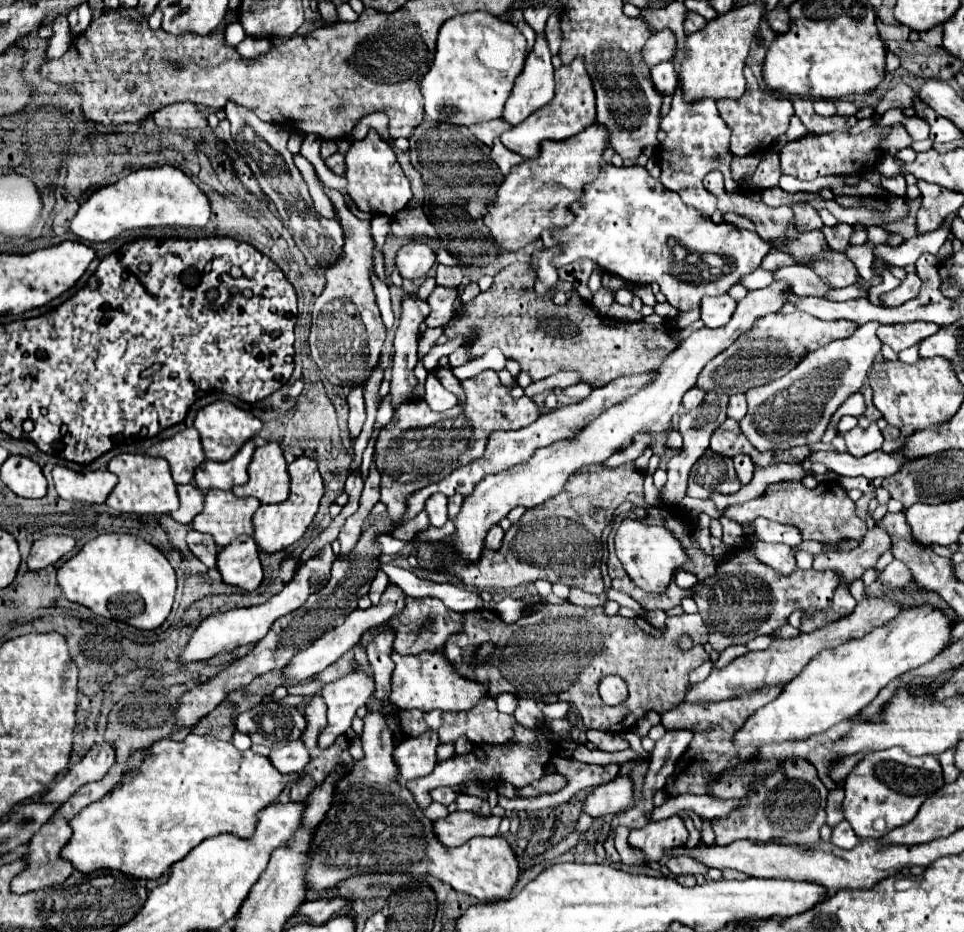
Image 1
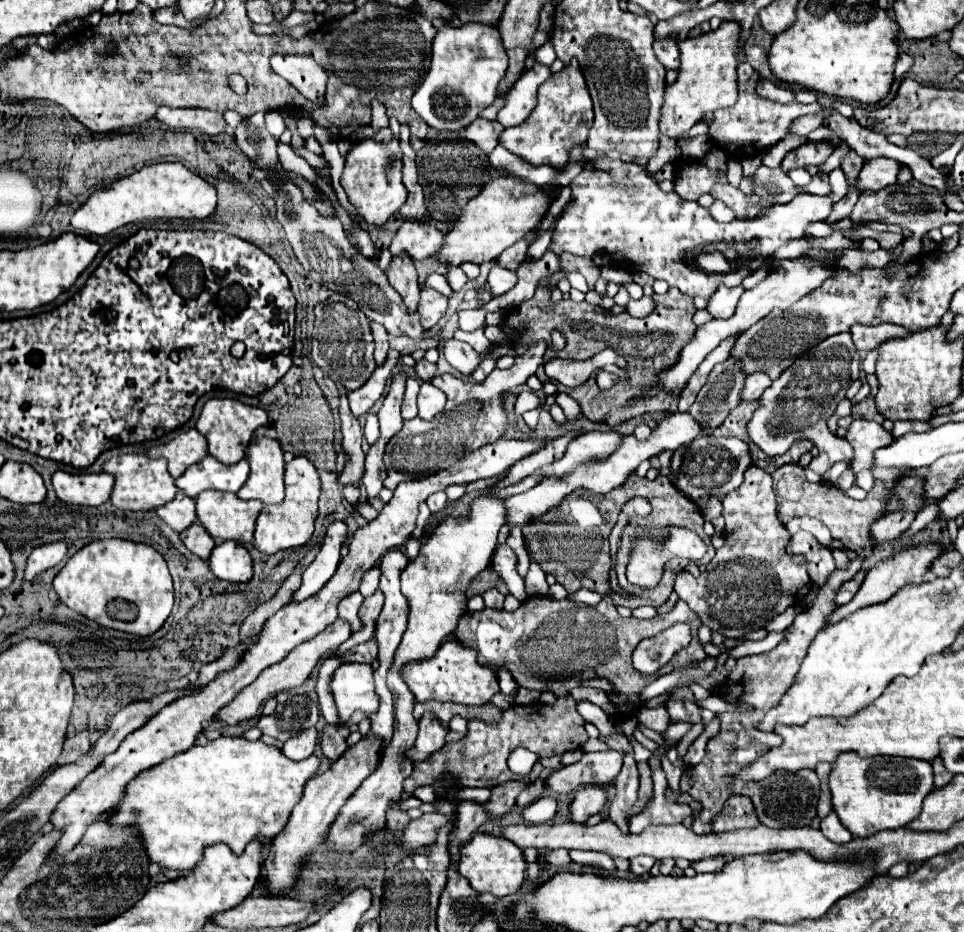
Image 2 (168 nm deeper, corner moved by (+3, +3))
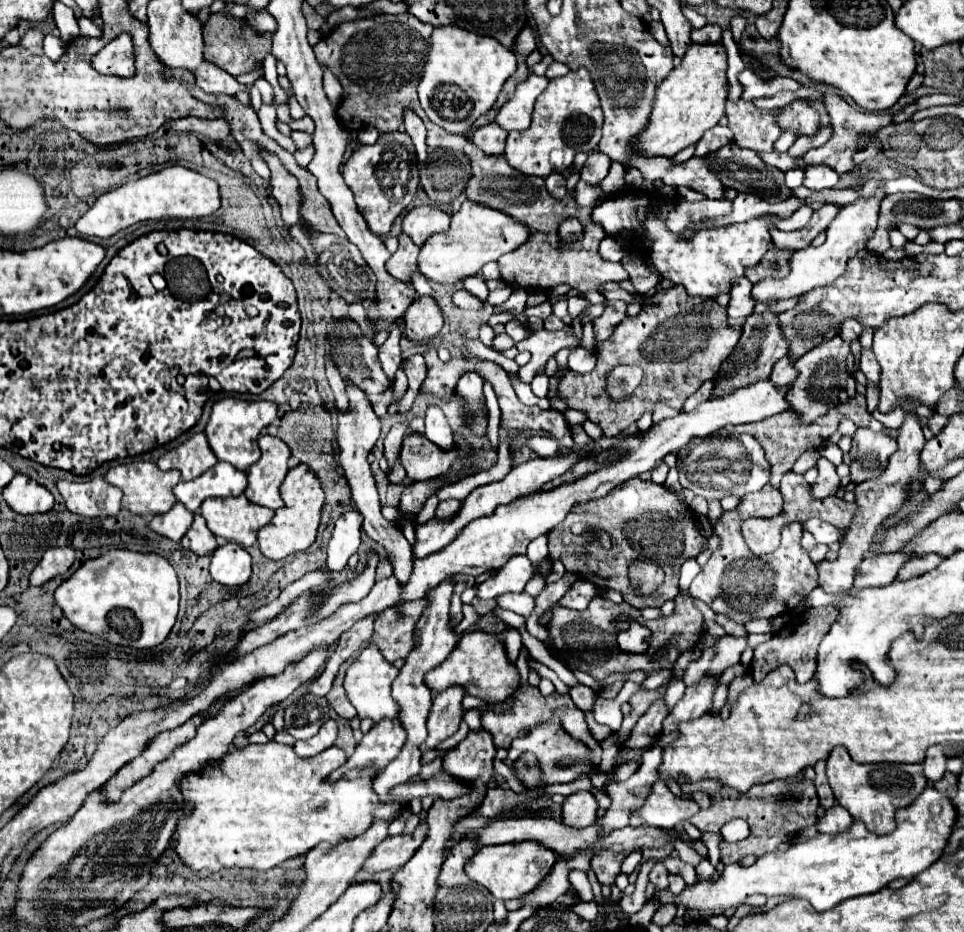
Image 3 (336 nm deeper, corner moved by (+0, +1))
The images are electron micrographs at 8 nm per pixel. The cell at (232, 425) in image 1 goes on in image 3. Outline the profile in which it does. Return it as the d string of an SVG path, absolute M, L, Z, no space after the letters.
M221 398L215 402L209 424L205 428L205 436L209 440L211 450L219 460L225 460L233 464L237 470L247 470L253 462L259 458L259 446L257 446L257 436L259 432L273 422L277 416L277 404L267 402L267 400L257 400L257 402L245 402L237 398Z

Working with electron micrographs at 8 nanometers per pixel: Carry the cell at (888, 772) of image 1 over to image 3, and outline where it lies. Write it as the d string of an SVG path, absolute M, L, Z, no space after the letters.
M835 746L829 754L827 778L837 804L877 834L891 832L895 828L895 810L909 806L927 786L921 764L857 764L845 746Z

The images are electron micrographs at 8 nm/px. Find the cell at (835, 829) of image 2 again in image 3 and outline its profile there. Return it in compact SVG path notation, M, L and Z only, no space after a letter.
M833 806L829 810L825 810L825 814L819 818L817 822L817 830L819 832L827 832L827 834L835 834L835 832L843 832L851 826L853 818L851 814L843 808L843 806Z

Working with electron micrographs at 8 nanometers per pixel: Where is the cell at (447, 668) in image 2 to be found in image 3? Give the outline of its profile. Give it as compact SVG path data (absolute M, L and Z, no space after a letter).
M481 630L463 634L463 638L453 648L449 658L443 664L439 664L435 670L431 670L425 680L433 692L441 692L459 684L467 690L467 694L483 698L489 704L507 700L513 694L513 690L517 690L521 684L519 670L509 662L505 654L505 642L499 640L497 634L489 634Z

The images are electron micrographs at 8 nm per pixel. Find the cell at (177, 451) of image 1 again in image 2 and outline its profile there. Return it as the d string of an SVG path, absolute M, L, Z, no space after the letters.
M190 428L166 444L154 446L148 450L148 458L166 458L168 472L172 478L180 478L186 468L200 462L208 454L206 438L196 430Z

